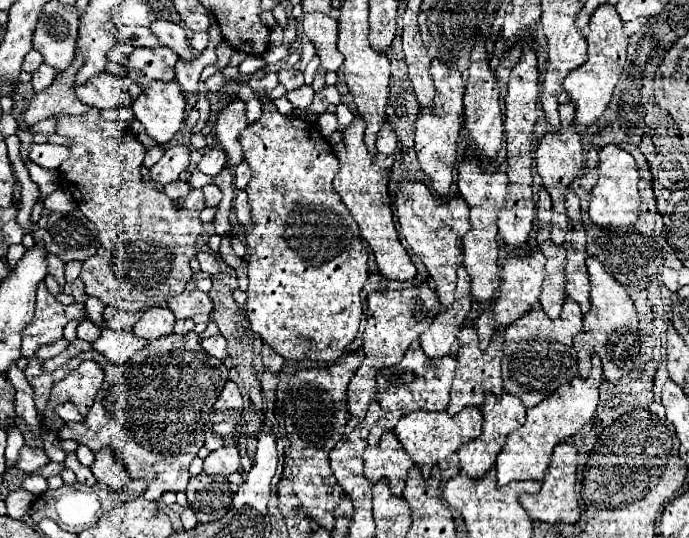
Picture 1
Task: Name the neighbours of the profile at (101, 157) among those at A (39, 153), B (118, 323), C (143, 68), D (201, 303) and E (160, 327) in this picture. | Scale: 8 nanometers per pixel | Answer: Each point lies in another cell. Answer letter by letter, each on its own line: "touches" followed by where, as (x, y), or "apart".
A: touches (65, 159)
B: touches (130, 313)
C: apart
D: touches (177, 294)
E: touches (154, 306)

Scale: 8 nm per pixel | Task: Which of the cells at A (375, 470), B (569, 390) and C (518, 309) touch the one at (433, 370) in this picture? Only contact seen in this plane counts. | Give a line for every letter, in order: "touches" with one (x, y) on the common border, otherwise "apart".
A: touches (380, 438)
B: apart
C: apart

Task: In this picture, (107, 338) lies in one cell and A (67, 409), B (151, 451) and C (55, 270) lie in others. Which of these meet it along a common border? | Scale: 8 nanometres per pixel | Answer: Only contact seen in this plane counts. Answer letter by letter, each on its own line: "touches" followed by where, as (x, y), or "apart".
A: apart
B: touches (114, 362)
C: apart

